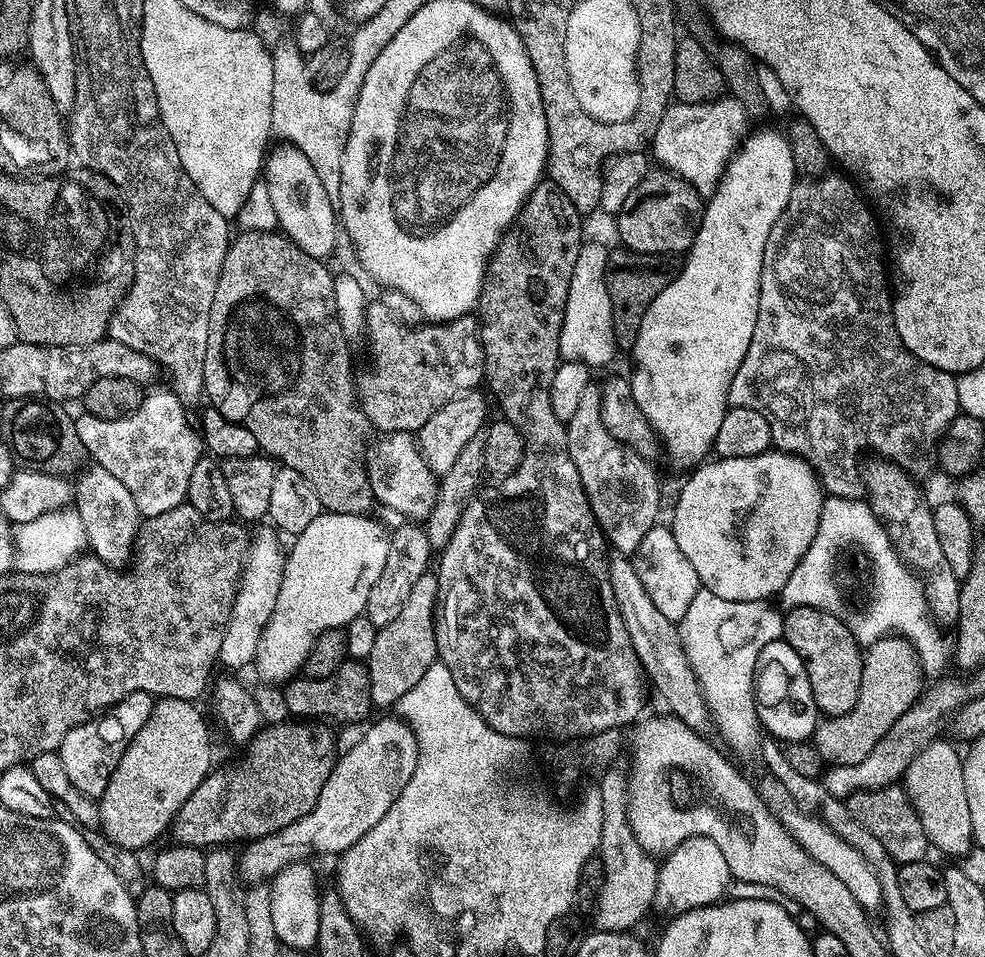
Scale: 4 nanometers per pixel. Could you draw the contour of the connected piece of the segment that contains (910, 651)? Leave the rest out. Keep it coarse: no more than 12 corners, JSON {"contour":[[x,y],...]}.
{"contour":[[895,634],[867,645],[858,702],[816,725],[854,766],[920,698],[920,660]]}

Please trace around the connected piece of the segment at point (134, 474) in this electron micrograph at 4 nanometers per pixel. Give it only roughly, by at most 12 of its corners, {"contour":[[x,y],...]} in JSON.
{"contour":[[145,395],[124,419],[75,432],[141,517],[185,503],[204,454],[180,401]]}

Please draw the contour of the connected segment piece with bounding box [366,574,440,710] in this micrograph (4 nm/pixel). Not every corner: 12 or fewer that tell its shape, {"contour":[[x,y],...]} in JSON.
{"contour":[[426,574],[374,638],[370,698],[391,709],[437,663],[440,582]]}

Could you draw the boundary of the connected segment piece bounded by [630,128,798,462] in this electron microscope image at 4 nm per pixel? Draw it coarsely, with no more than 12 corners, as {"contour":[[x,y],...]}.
{"contour":[[745,135],[630,353],[682,460],[713,451],[750,350],[766,238],[798,183]]}

